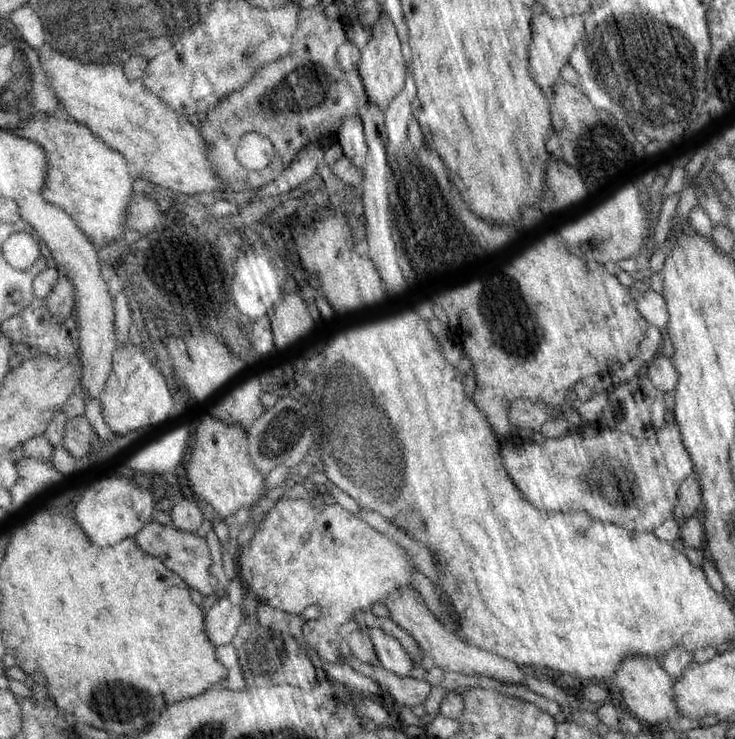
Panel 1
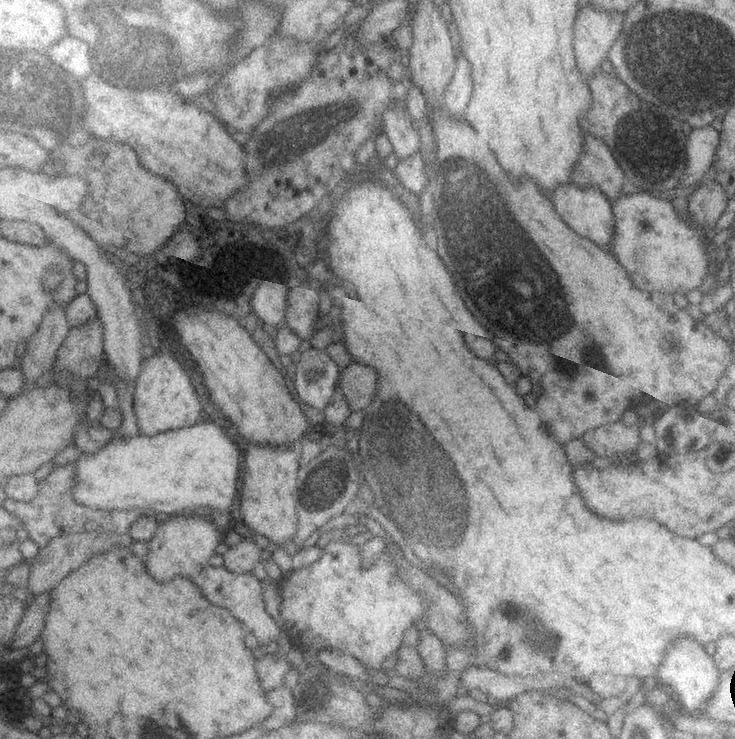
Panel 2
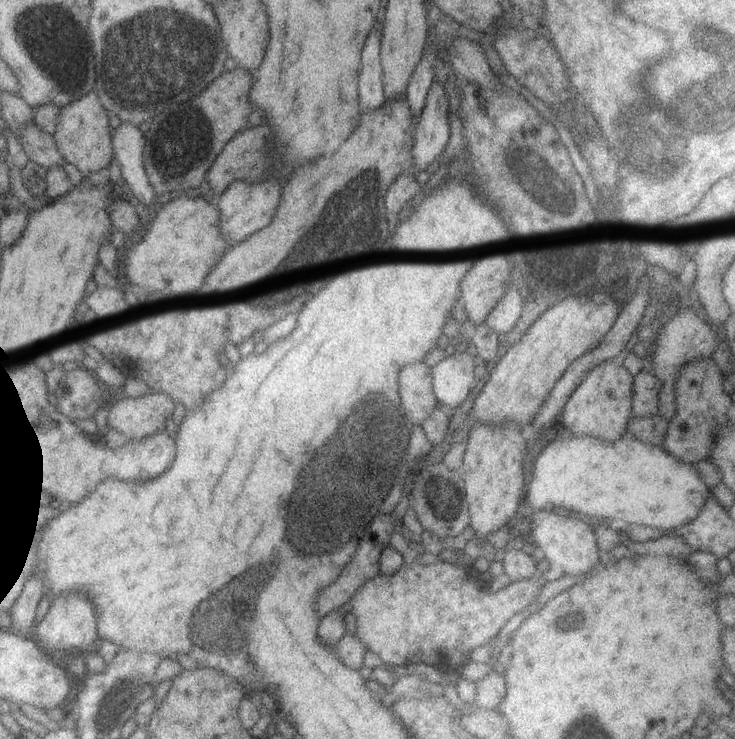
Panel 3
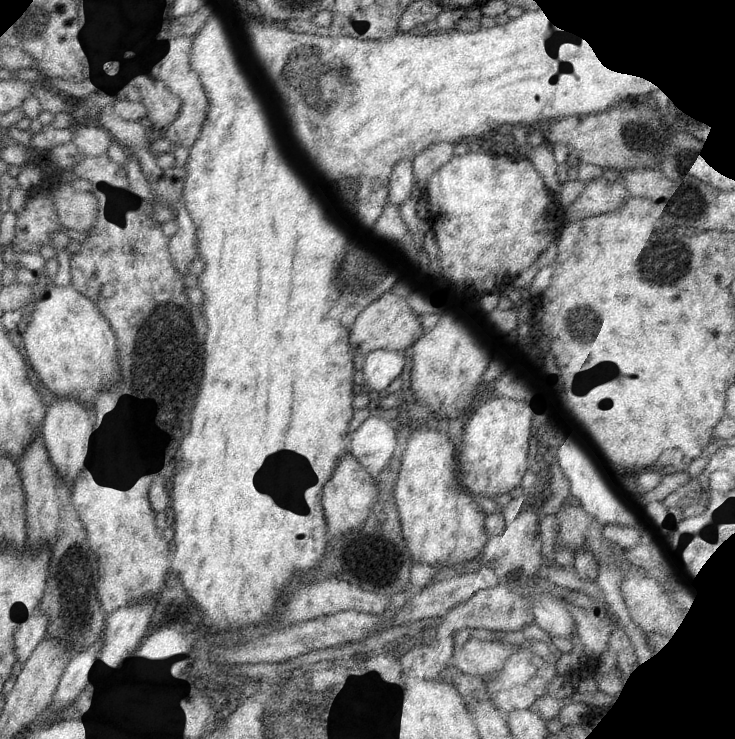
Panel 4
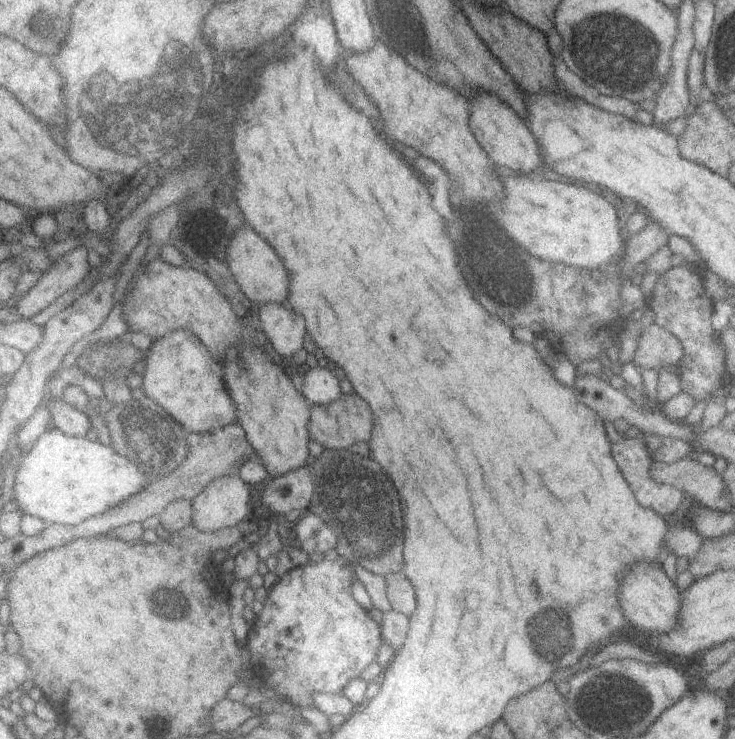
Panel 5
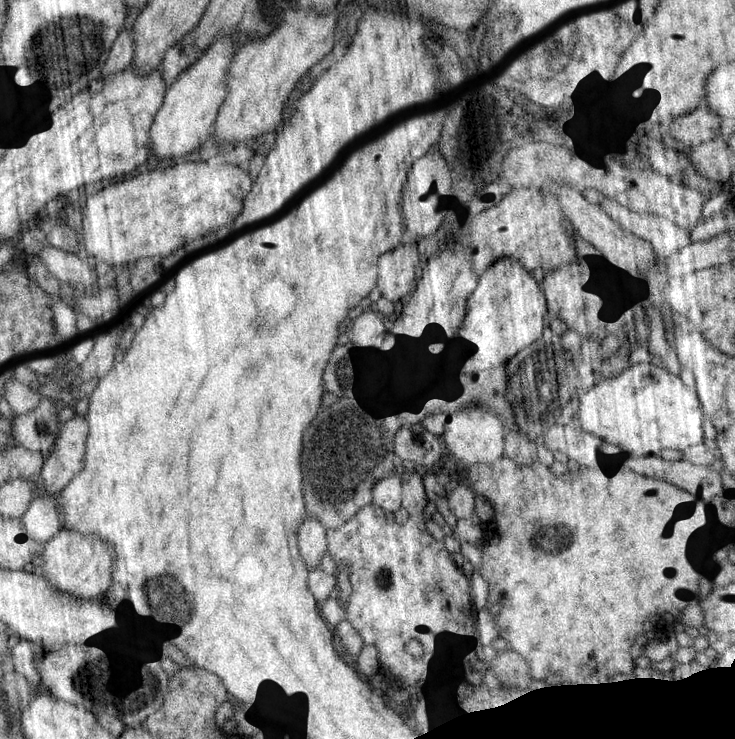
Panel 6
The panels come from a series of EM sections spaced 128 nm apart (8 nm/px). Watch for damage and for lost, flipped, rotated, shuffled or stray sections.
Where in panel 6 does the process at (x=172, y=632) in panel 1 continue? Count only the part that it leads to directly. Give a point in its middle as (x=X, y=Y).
(x=585, y=560)

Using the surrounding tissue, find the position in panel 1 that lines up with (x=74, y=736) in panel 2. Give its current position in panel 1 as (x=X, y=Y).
(x=8, y=692)

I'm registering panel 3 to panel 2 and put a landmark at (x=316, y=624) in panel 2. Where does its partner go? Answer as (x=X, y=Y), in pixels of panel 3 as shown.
(x=435, y=628)

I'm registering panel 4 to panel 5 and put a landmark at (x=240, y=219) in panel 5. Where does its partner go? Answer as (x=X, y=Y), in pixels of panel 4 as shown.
(x=334, y=561)

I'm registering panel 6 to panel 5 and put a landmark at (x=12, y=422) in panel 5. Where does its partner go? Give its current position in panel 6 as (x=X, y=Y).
(x=682, y=349)

